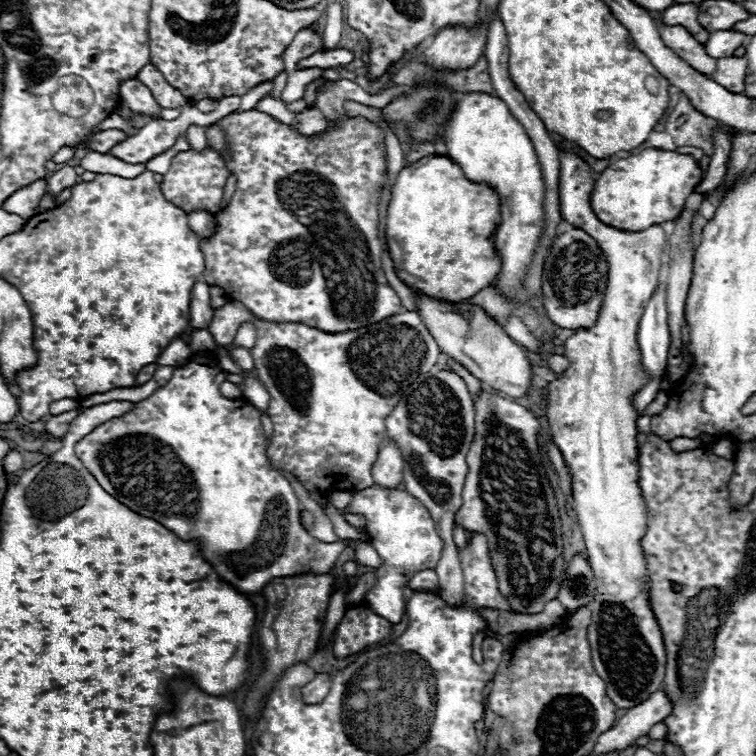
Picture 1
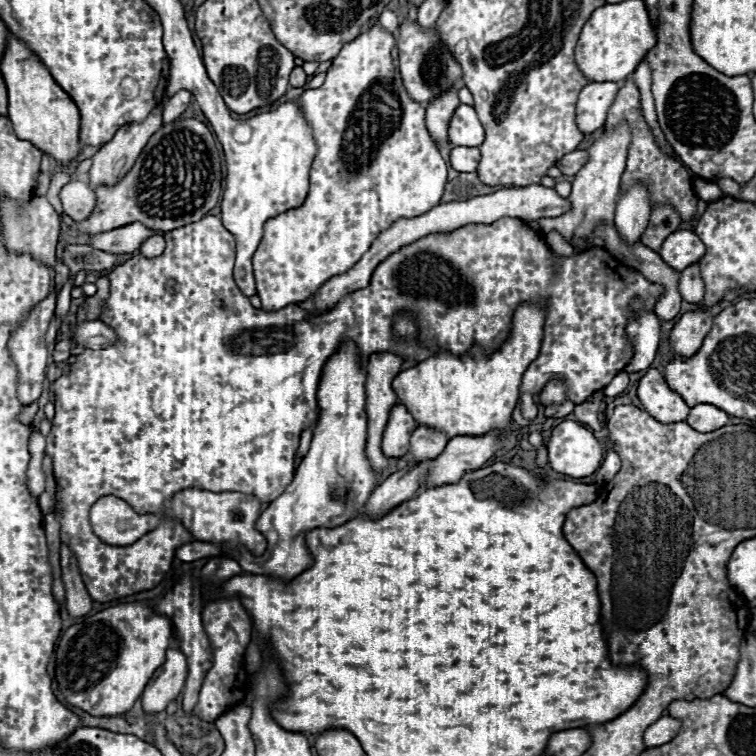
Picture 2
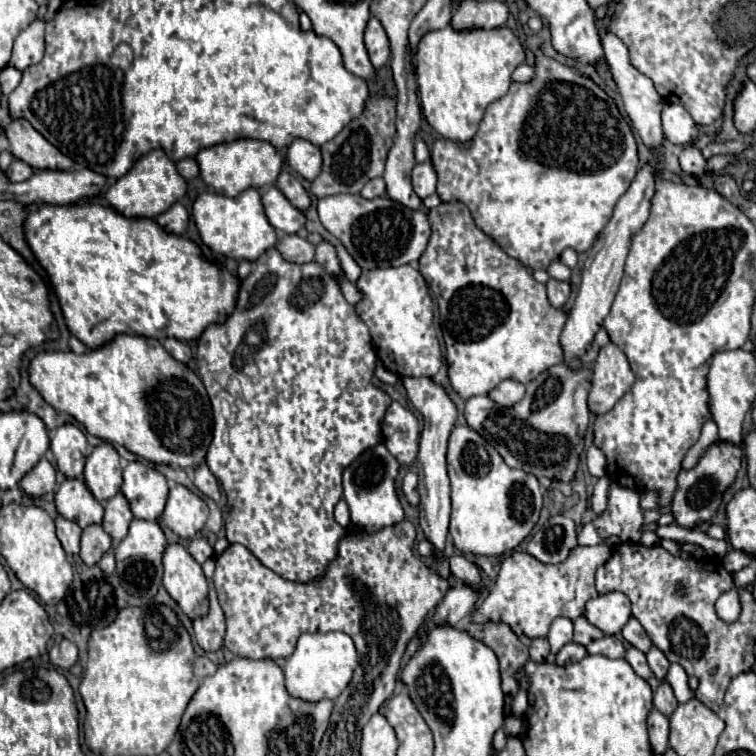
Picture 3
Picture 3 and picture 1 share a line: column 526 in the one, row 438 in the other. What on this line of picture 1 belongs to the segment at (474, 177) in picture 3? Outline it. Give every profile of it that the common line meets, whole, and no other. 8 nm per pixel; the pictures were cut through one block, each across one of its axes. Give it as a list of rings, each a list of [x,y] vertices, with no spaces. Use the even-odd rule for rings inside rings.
[[[204,358],[204,362],[208,364],[196,364],[196,362],[188,362],[182,368],[176,368],[170,382],[158,390],[154,390],[152,396],[148,396],[146,400],[138,402],[132,410],[128,410],[124,416],[120,418],[112,418],[108,422],[104,422],[102,426],[98,426],[96,430],[92,430],[88,436],[84,436],[80,442],[76,442],[76,456],[82,460],[82,464],[92,472],[92,476],[100,482],[100,486],[112,494],[116,500],[124,502],[124,506],[128,506],[130,510],[136,510],[142,516],[154,518],[160,524],[168,526],[168,530],[172,530],[174,534],[178,534],[184,540],[194,540],[200,538],[202,540],[202,552],[204,558],[208,558],[208,562],[214,566],[214,570],[218,572],[218,576],[230,584],[236,586],[236,590],[240,592],[260,592],[264,588],[266,582],[270,582],[276,576],[288,576],[288,574],[300,574],[300,570],[304,572],[328,572],[336,558],[340,556],[340,552],[344,548],[348,548],[350,540],[340,540],[340,542],[332,542],[332,544],[324,544],[314,540],[302,526],[300,522],[300,504],[298,498],[290,486],[290,482],[278,474],[270,464],[268,464],[268,456],[266,456],[266,438],[264,438],[264,430],[262,430],[262,422],[260,422],[260,414],[254,406],[250,406],[246,400],[228,400],[220,394],[220,384],[226,380],[226,370],[222,370],[218,366],[218,362],[214,358]]]

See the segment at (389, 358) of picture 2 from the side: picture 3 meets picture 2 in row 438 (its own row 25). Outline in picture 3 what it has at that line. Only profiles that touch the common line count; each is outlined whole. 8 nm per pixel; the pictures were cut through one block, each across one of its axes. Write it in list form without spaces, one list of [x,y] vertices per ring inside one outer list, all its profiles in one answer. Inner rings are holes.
[[[374,16],[368,20],[368,26],[364,30],[364,44],[366,44],[368,56],[370,56],[370,62],[374,68],[380,68],[388,62],[390,42],[388,42],[388,36],[386,36],[382,24]]]

